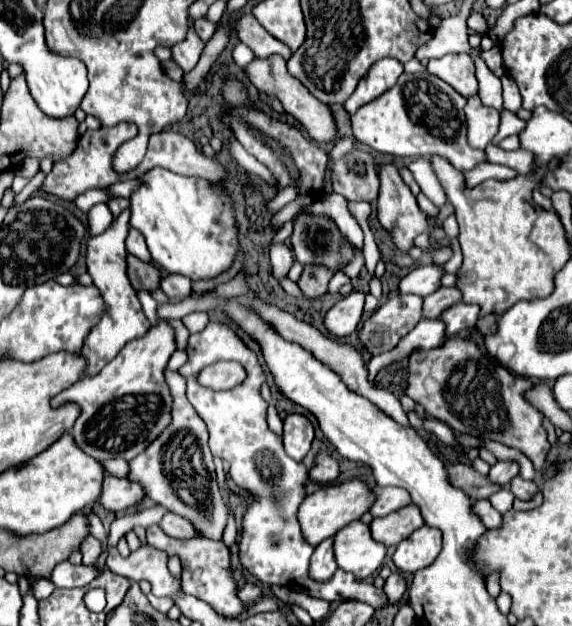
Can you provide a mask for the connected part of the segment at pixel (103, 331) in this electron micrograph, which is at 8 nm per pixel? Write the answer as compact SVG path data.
M126 209L104 233L100 233L88 241L88 251L86 251L88 273L92 275L94 285L100 289L104 303L106 303L106 313L104 313L102 321L88 333L88 339L84 341L84 347L82 347L82 355L88 361L88 369L86 369L88 375L100 373L100 369L106 363L110 363L128 341L142 337L150 329L150 321L146 319L142 307L140 307L140 301L136 297L136 291L130 285L130 279L126 273L128 251L126 251L124 241L128 235L128 217L130 217L130 211Z

